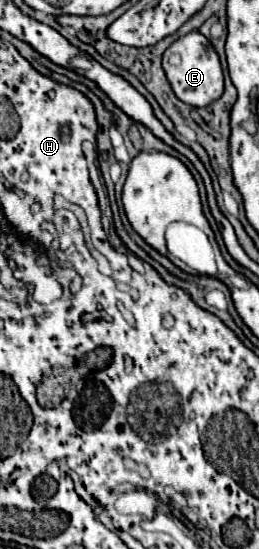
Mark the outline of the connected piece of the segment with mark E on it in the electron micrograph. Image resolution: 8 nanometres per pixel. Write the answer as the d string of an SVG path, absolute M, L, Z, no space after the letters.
M189 32L187 36L175 40L163 52L163 70L175 96L189 106L195 108L209 106L223 94L223 72L221 72L219 56L209 44L209 40L199 32Z

